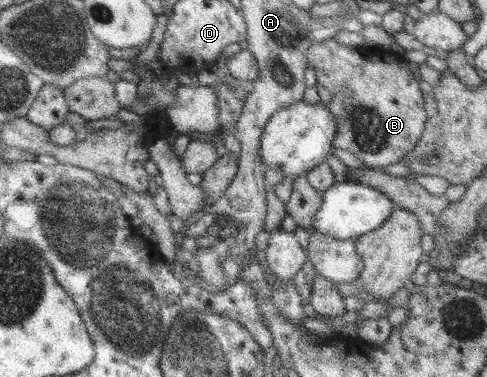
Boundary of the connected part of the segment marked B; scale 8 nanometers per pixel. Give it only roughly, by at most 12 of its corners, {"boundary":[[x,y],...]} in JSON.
{"boundary":[[315,41],[335,148],[404,160],[429,119],[406,59]]}

